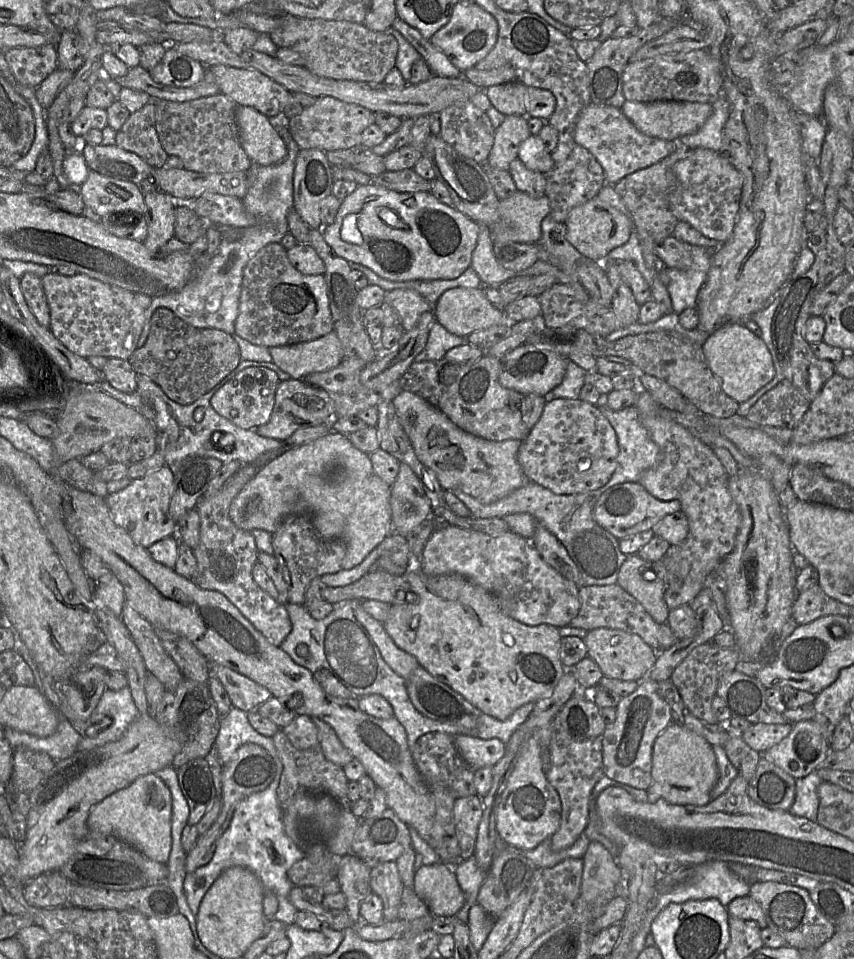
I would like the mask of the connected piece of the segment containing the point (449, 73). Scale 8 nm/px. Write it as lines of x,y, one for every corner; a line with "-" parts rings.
398,16
394,20
392,28
400,31
416,49
431,70
432,75
457,78
463,74
440,49
431,43
430,39
423,37
418,29
410,26

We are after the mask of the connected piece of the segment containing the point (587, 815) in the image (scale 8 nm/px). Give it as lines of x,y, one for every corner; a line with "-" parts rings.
555,730
549,750
551,768
546,778
558,792
562,807
560,827
551,837
551,848
555,852
560,852
570,848
584,834
591,820
593,790
597,782
605,777
602,737
577,741
568,734

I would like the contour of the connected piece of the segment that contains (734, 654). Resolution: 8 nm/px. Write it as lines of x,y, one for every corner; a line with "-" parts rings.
705,643
694,648
675,668
670,681
677,688
692,715
709,724
719,723
712,709
712,701
716,696
720,679
735,670
740,658
741,655
736,648
719,648

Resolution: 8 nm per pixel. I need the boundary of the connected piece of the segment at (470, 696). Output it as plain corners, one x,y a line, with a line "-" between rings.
417,567
411,568
403,575
410,584
410,591
417,594
417,601
390,605
389,615
383,622
384,628
395,644
405,652
414,656
420,666
441,682
447,684
454,691
462,695
468,702
478,708
483,714
499,720
507,719
515,710
529,702
548,697
566,672
566,667
560,660
561,637
559,629
549,624
530,626
518,622
506,615
499,607
495,598
485,589
474,584
470,580
455,574
428,576
423,574

